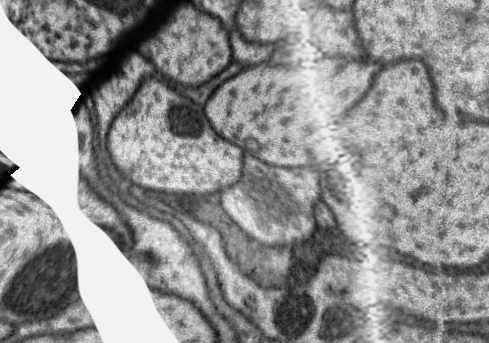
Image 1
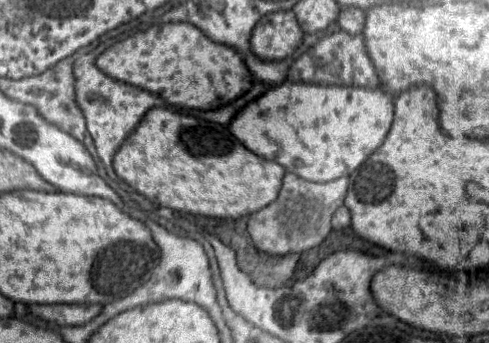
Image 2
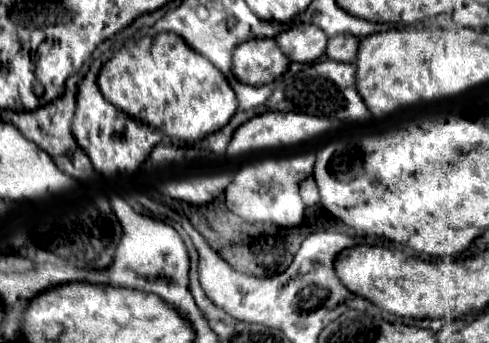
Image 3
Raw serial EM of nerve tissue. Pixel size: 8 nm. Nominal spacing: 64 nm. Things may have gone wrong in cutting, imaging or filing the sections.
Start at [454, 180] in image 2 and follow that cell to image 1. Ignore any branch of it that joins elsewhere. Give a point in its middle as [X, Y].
[441, 196]

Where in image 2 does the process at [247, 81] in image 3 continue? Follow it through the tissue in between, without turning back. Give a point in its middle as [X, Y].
[278, 35]

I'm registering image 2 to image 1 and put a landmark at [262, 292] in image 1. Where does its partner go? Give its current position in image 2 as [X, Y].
[266, 291]

